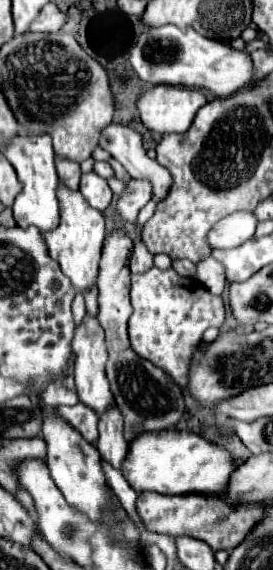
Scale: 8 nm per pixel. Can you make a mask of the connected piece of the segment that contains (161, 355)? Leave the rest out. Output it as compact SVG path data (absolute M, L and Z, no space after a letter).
M151 267L147 273L131 277L131 305L133 305L133 315L129 319L129 341L131 341L131 347L143 359L149 359L153 365L157 365L163 371L167 371L181 387L185 387L187 369L189 369L189 359L191 359L193 347L201 341L205 329L223 325L223 319L225 319L223 299L217 297L217 295L211 295L199 281L181 277L173 267L169 267L165 271L159 269L159 267Z

